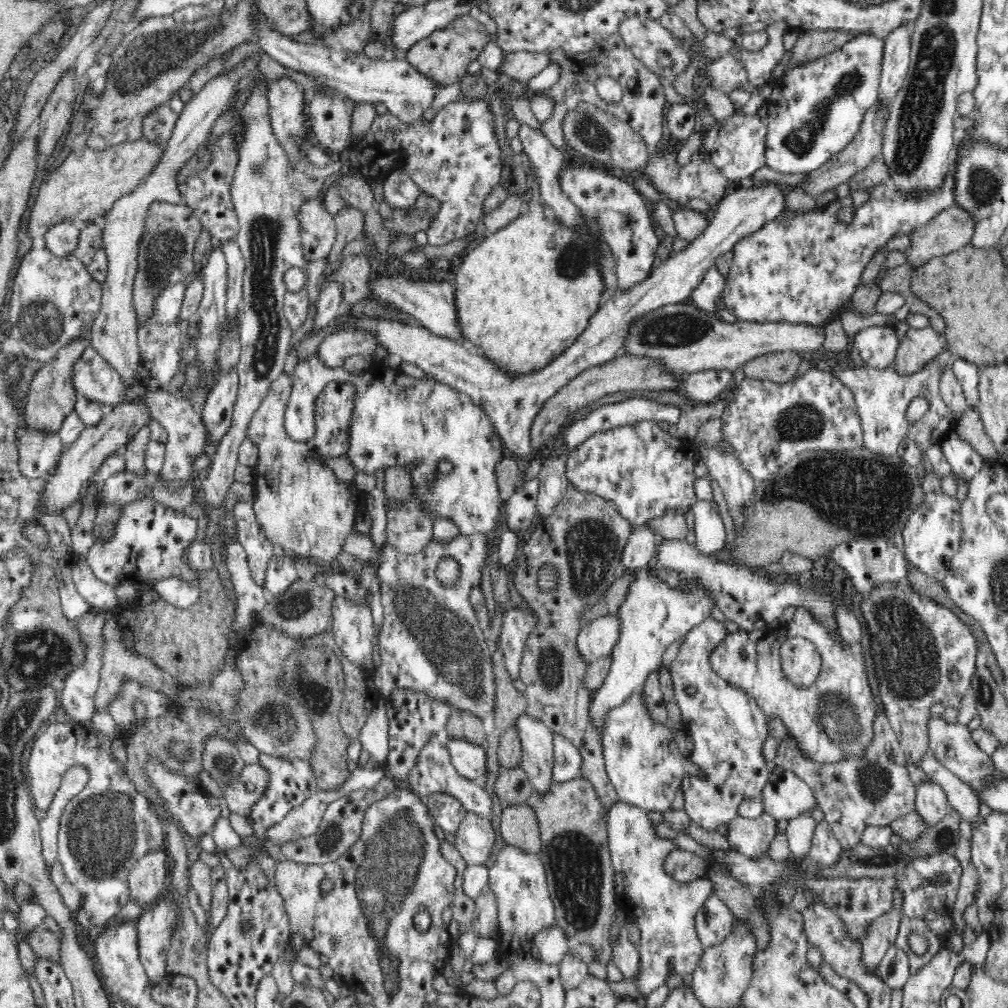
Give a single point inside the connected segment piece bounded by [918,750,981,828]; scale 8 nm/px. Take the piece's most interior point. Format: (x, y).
(961, 797)

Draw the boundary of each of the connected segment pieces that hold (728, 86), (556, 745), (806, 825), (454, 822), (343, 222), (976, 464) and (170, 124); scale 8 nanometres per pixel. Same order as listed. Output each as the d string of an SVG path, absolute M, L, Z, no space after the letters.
M726 53L718 59L718 62L710 64L706 70L706 79L710 86L720 88L728 94L734 89L741 88L754 96L753 92L760 88L750 84L744 63L740 59L736 59L736 55L732 55L732 53Z
M553 733L552 781L564 783L579 777L582 772L582 758L575 746L564 736Z
M800 814L798 818L789 822L785 834L791 851L791 860L797 862L809 854L816 826L811 814Z
M446 793L434 794L421 798L421 800L427 807L432 821L440 825L446 834L456 836L455 833L458 831L463 817L467 814L462 803Z
M350 206L349 208L340 210L340 212L334 214L333 217L336 221L337 236L334 246L332 246L332 250L330 250L330 254L326 257L326 267L338 259L344 246L348 244L348 242L352 242L354 238L361 237L365 216L358 209Z
M953 431L941 444L941 449L950 463L952 473L960 480L970 483L978 474L979 468L984 462L976 450L966 441L962 441L958 434Z
M160 104L150 112L148 116L144 116L142 120L143 136L147 140L153 140L156 145L167 145L176 126L177 114L168 106Z

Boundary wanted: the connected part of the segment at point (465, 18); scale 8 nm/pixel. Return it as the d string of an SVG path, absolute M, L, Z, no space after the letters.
M470 14L462 15L458 19L452 20L442 30L434 31L430 36L415 42L404 57L418 71L449 86L449 84L461 80L470 63L477 59L479 52L484 50L484 46L488 42L490 42L490 36L488 36L486 27Z

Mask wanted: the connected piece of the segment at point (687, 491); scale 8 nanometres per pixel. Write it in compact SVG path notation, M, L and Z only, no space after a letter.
M641 420L592 434L567 458L566 478L568 484L576 486L580 491L596 493L614 501L618 513L628 519L631 526L646 525L647 520L661 517L667 511L679 509L686 513L694 507L697 500L694 491L694 466L698 462L700 452L697 445L692 446L692 442L688 442L686 448L679 438L664 432L657 422Z

